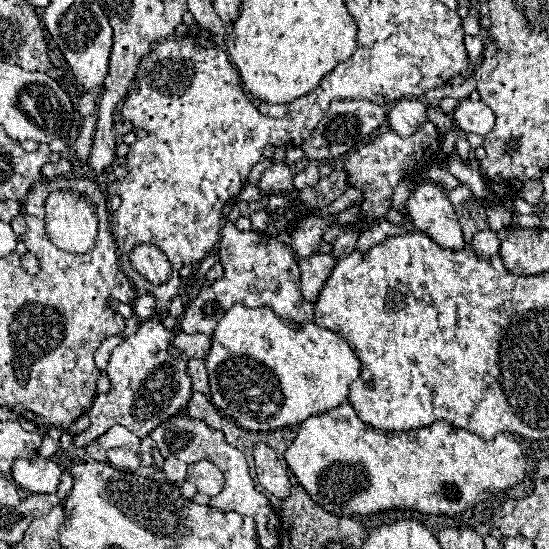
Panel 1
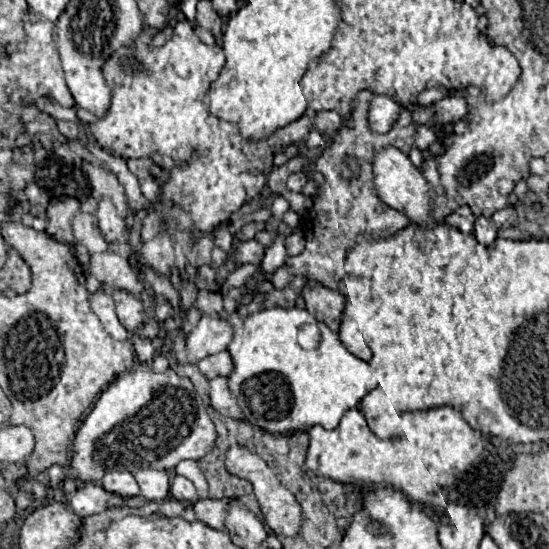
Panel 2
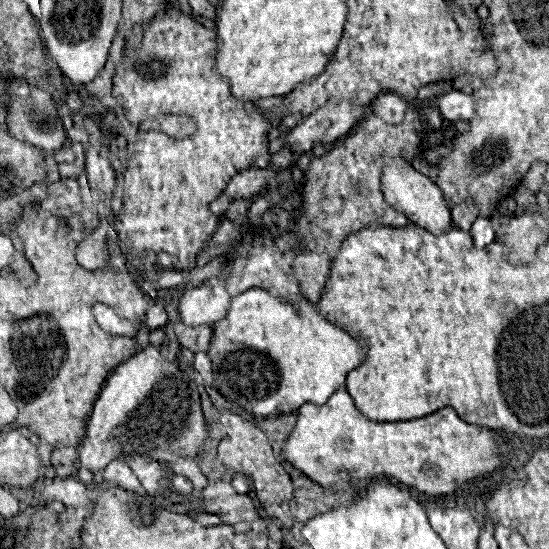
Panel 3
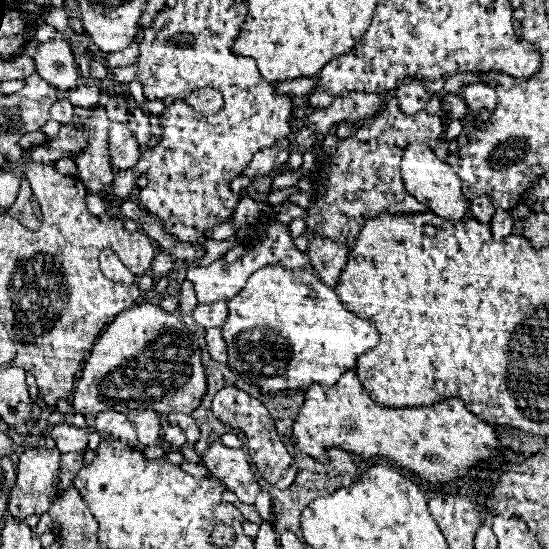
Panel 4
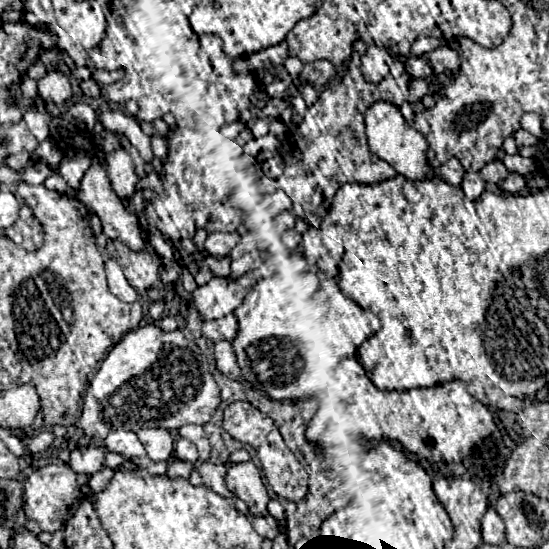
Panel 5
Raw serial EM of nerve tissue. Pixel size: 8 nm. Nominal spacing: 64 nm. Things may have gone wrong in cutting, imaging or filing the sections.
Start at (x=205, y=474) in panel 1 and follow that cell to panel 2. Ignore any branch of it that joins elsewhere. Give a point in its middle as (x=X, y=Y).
(x=245, y=530)

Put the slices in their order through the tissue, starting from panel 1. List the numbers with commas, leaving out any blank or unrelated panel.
1, 3, 4, 5, 2

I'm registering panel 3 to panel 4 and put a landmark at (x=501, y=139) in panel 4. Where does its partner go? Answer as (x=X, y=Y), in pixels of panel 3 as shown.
(x=477, y=147)

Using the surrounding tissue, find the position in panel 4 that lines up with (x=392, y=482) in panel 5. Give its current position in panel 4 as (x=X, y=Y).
(x=388, y=496)

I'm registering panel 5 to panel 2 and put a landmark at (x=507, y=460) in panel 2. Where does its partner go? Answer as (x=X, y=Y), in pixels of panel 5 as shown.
(x=513, y=436)

